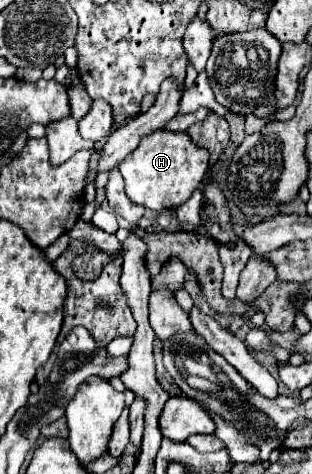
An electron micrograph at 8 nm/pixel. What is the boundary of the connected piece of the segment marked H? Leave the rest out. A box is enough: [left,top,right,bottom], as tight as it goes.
[119,129,209,213]

